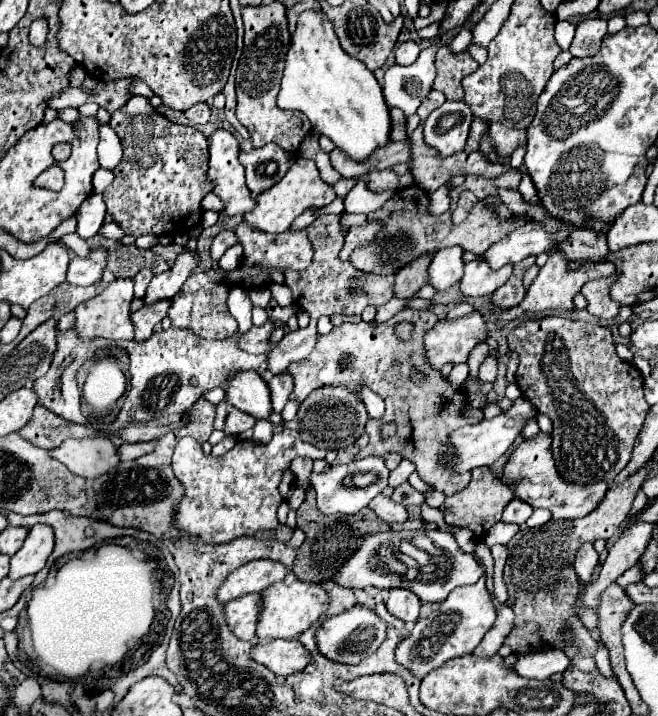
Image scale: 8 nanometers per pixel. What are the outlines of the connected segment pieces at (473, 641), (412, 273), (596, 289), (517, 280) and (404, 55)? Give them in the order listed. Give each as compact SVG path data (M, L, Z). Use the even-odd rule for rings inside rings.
M481 577L474 585L456 587L448 599L430 613L428 619L416 621L412 635L404 639L396 649L396 661L412 669L414 675L426 677L428 671L440 667L444 661L472 653L482 637L492 629L496 621L496 605L486 587L486 577Z
M430 253L428 257L420 257L420 261L412 261L398 271L394 289L396 297L410 297L428 283L428 265L432 263L432 257L434 253Z
M618 271L612 277L594 279L594 281L588 281L588 285L584 285L582 295L588 301L588 307L586 307L588 313L602 319L614 319L618 315L620 305L616 305L616 301L612 301L610 297L610 287L616 283L616 277L620 277Z
M528 257L524 261L520 261L520 265L514 267L514 273L512 277L500 287L494 291L492 295L492 301L494 301L494 309L508 309L508 307L516 307L524 295L526 295L526 289L522 287L522 275L526 273L528 267L532 267L536 261L536 257Z
M406 41L406 43L400 43L398 47L396 47L396 63L400 65L410 65L410 63L414 63L416 61L416 57L418 57L418 53L420 53L420 47L414 43L414 41Z

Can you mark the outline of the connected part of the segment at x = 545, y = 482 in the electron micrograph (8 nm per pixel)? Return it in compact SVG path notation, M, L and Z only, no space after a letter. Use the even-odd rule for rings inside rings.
M540 433L534 439L524 439L518 449L510 455L510 461L504 467L502 479L510 483L516 489L516 497L522 501L530 503L532 507L544 507L552 513L552 519L578 519L586 517L596 509L596 505L604 499L608 485L606 483L594 483L588 487L578 487L578 485L568 485L560 479L554 467L554 459L550 453L550 435Z

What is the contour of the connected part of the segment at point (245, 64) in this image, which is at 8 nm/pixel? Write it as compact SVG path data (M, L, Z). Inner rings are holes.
M272 1L270 5L244 5L244 49L236 69L236 95L238 95L238 109L236 117L248 129L254 147L262 147L270 141L278 143L282 149L296 153L300 141L310 131L310 121L300 111L286 111L276 105L276 95L280 89L280 77L284 71L284 57L288 53L288 19L286 7L280 1Z

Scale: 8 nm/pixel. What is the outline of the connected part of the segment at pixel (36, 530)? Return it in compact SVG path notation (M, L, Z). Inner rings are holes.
M34 525L24 541L24 545L20 547L20 551L10 559L10 573L8 577L10 579L20 579L24 575L32 575L32 573L38 573L52 549L54 549L54 533L52 533L52 527L50 525Z

